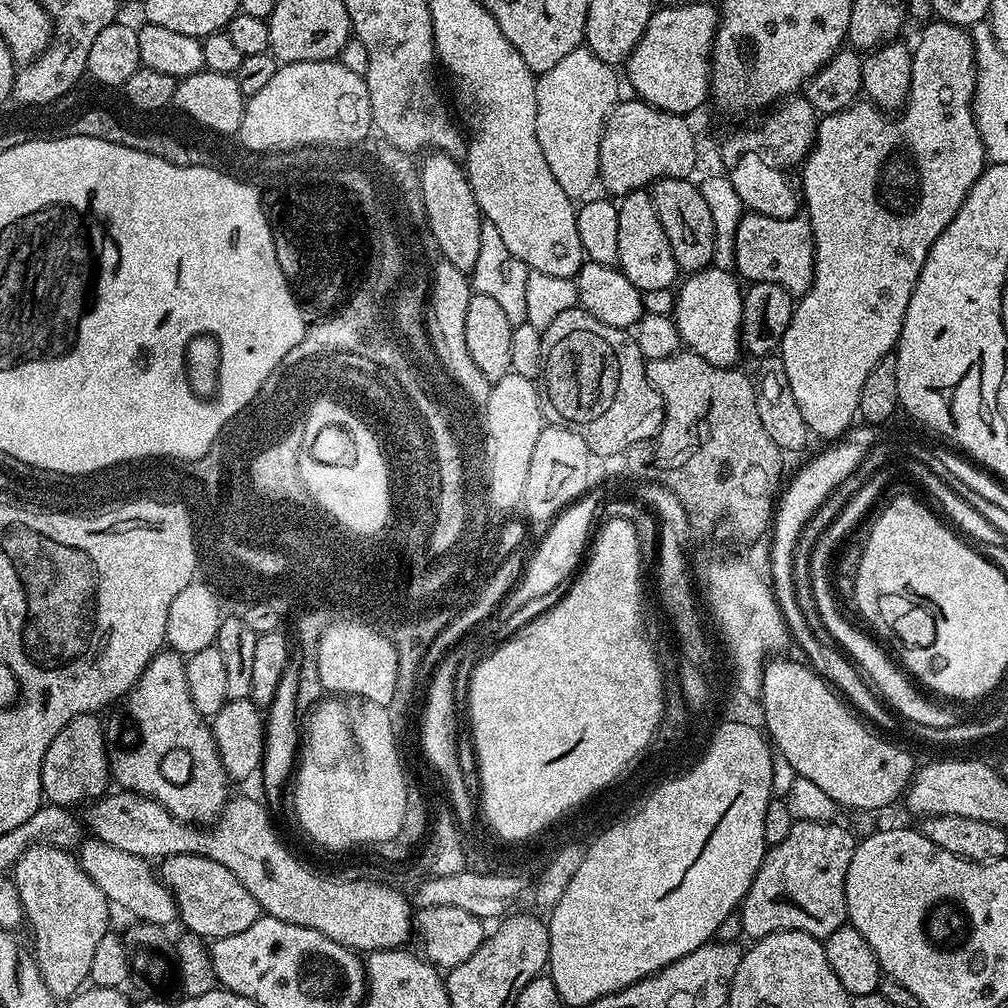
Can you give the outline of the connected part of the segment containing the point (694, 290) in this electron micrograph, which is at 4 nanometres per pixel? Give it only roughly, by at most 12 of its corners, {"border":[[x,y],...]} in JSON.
{"border":[[729,269],[691,273],[674,319],[687,351],[742,356],[744,292]]}

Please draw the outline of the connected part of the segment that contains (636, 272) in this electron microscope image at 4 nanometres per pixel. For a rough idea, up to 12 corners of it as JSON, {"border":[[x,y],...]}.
{"border":[[651,191],[619,201],[618,267],[641,293],[678,269]]}

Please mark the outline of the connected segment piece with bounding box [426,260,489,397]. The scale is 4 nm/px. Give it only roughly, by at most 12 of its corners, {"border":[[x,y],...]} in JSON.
{"border":[[439,261],[427,299],[427,334],[460,388],[489,385],[466,350],[469,277]]}

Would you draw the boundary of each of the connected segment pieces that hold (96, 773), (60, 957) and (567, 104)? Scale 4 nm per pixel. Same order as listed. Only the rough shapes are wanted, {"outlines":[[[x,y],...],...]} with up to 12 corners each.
{"outlines":[[[78,715],[43,756],[45,799],[67,808],[108,791],[99,717]],[[55,843],[14,874],[53,996],[85,987],[110,902]],[[581,46],[536,80],[536,137],[573,198],[597,183],[621,95]]]}

